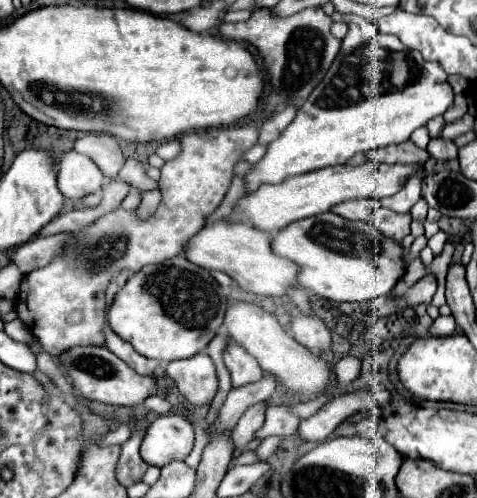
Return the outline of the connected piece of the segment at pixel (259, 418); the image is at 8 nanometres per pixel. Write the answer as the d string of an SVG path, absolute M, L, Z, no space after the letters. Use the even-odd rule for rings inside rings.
M265 400L263 404L255 404L253 408L249 408L249 410L241 416L241 420L237 422L237 426L233 428L235 448L247 444L247 442L253 438L253 434L259 430L259 426L261 426L263 420L265 420L265 410L267 410L267 406L269 406L269 400Z

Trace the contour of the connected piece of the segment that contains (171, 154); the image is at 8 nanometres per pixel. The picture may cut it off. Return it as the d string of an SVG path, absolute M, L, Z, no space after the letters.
M171 140L171 142L165 142L157 148L157 154L163 158L163 160L173 160L181 154L181 142L179 140Z

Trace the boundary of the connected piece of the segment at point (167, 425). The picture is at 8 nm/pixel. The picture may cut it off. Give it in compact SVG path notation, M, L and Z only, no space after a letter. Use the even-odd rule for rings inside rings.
M167 414L159 416L145 432L141 458L149 466L163 468L173 460L185 460L193 448L193 428L189 420Z

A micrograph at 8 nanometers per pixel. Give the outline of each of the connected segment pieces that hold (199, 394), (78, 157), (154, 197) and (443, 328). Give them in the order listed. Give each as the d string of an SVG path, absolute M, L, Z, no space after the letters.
M199 352L185 360L173 360L167 364L169 378L175 380L179 392L191 404L209 404L217 394L215 364L209 354Z
M69 150L61 156L57 166L57 186L65 198L79 200L103 186L105 176L87 156Z
M159 190L143 192L143 200L141 200L139 208L135 210L135 214L137 214L139 218L149 218L149 216L153 216L153 212L157 210L159 202L161 202L161 192L159 192Z
M439 316L439 318L435 318L433 320L433 334L435 336L449 336L449 334L453 334L455 332L455 328L457 328L457 324L455 324L455 320L453 320L453 316Z

